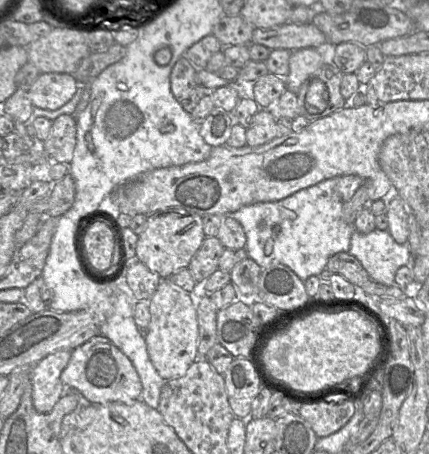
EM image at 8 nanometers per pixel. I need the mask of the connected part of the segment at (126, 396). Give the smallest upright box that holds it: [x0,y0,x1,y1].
[61,335,142,404]

